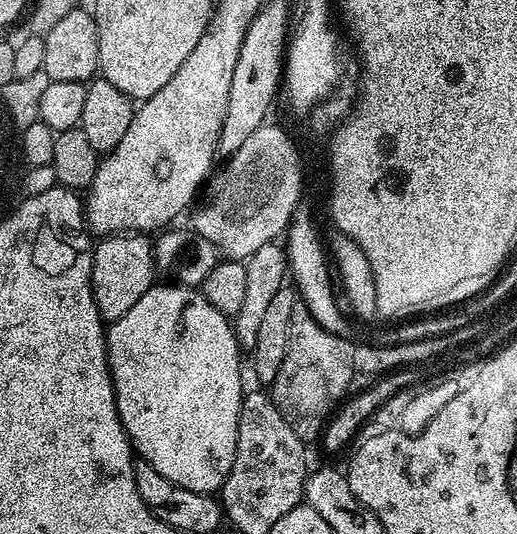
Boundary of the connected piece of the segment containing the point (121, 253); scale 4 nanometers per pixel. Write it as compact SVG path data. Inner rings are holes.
M144 232L109 234L95 243L92 251L92 291L98 312L105 323L117 322L154 284L157 277L156 257L152 251L153 239Z

